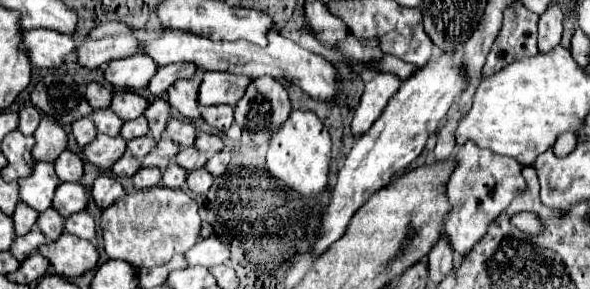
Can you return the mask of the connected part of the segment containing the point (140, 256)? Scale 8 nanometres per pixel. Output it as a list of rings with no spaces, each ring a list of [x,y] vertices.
[[[155,186],[125,194],[101,212],[103,246],[109,258],[119,258],[135,268],[153,268],[171,260],[173,254],[185,254],[199,236],[201,218],[195,198],[183,190]]]

